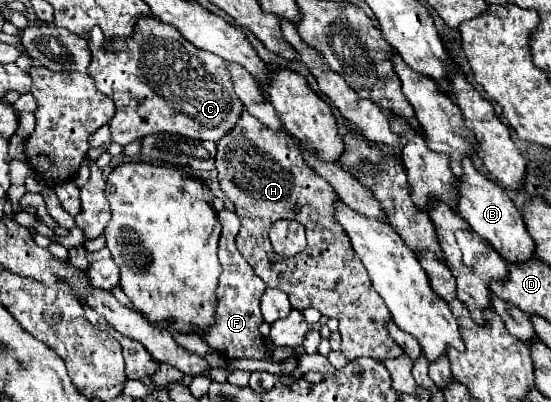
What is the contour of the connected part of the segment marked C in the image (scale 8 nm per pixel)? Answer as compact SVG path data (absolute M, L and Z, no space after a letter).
M139 17L133 27L133 35L127 39L107 39L99 27L93 27L89 31L87 45L91 51L87 73L93 77L97 89L111 97L115 103L115 115L109 121L109 127L111 139L119 145L127 145L153 133L171 133L217 143L219 137L223 137L223 133L227 133L237 123L239 113L243 111L243 103L233 91L225 61L187 43L187 39L183 39L183 35L175 27L155 17Z

